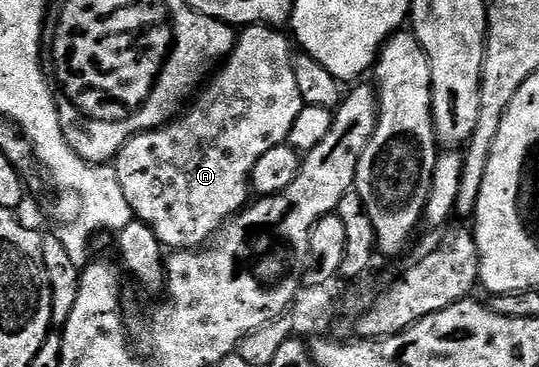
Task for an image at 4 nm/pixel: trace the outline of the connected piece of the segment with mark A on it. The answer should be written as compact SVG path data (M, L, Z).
M271 25L244 26L244 28L237 33L237 41L234 43L231 52L229 52L229 56L225 58L220 68L212 74L208 84L196 94L192 104L190 104L180 116L170 121L169 124L162 125L160 129L152 129L146 133L135 135L117 153L115 168L117 170L117 178L119 179L119 187L123 187L123 195L131 207L134 218L142 221L147 227L151 227L151 231L155 231L155 235L161 240L162 246L164 246L166 250L196 251L202 247L208 246L210 242L216 238L217 234L221 232L225 223L230 221L232 217L236 217L250 200L251 186L249 183L249 176L255 167L255 163L259 163L259 159L263 159L263 155L267 155L267 151L271 151L271 147L284 145L288 142L291 126L295 124L295 119L299 119L299 111L303 108L303 102L300 97L299 86L295 81L296 71L293 69L295 45L288 36L285 38L281 33L284 32L282 32L280 28Z

